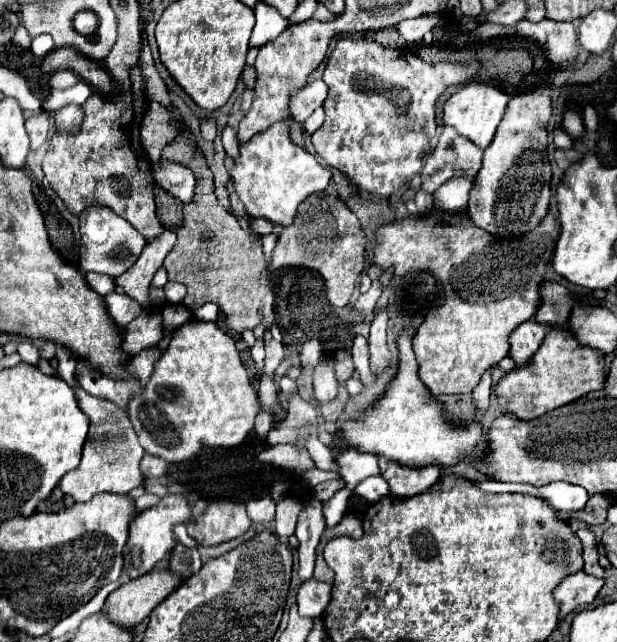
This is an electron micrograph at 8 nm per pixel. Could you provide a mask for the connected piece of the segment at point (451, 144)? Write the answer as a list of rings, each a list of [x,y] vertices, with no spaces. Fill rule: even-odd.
[[[445,127],[421,171],[421,189],[435,193],[451,177],[467,175],[473,179],[481,169],[481,157],[483,149],[453,127]]]

